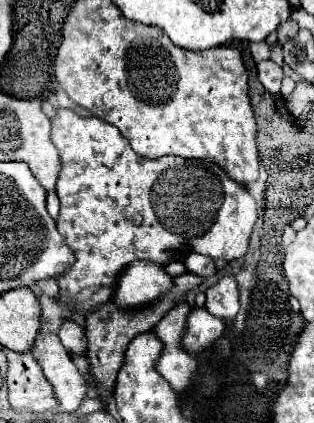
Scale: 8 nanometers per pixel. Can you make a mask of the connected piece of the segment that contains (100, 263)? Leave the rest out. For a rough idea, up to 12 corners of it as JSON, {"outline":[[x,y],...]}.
{"outline":[[58,109],[56,277],[84,313],[134,261],[232,261],[258,219],[218,165]]}

